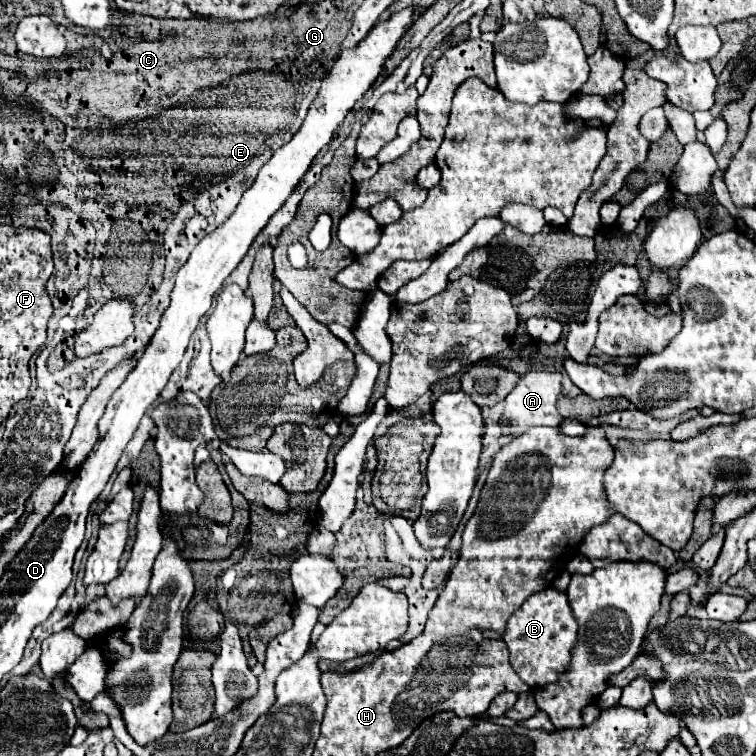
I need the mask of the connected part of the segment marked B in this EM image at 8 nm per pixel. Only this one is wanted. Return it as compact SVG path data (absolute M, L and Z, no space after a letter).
M544 589L534 593L516 613L508 619L504 633L504 643L510 649L510 663L524 683L530 687L540 687L554 683L560 673L568 667L570 649L576 643L578 625L572 617L568 599L564 593L554 589Z

